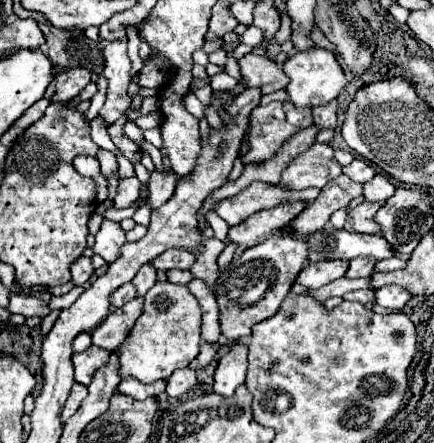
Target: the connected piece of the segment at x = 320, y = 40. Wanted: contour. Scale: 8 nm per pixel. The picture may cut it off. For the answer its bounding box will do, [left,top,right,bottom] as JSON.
[310,25,343,64]

